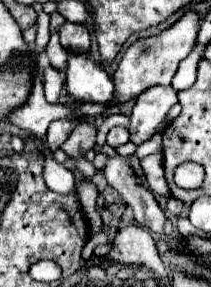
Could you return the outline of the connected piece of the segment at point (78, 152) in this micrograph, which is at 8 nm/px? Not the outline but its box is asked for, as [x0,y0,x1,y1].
[62,120,96,160]

